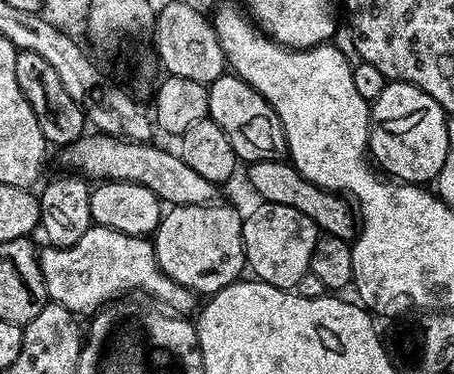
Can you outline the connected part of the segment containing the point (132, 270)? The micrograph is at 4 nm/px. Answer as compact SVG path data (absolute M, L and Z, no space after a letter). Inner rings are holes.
M94 225L84 231L84 236L78 242L72 243L72 247L43 248L39 252L38 262L44 275L47 298L75 315L93 314L130 295L126 293L143 293L154 300L151 302L165 307L175 315L190 315L190 312L195 312L196 294L164 275L150 237L124 235L120 231Z

